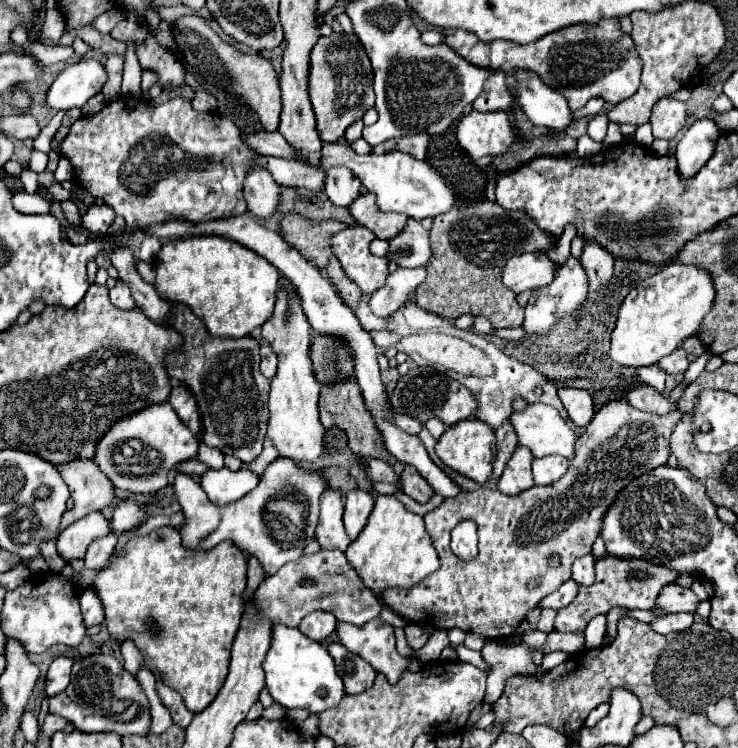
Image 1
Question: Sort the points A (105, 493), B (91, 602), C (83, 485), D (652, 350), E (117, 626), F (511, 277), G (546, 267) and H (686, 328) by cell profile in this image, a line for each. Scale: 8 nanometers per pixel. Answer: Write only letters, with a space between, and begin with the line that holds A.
A C
B
D H
E
F G

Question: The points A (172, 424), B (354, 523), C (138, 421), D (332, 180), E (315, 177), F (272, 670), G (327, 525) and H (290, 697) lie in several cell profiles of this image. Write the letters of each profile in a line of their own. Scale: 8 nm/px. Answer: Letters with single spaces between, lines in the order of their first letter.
A C
B
D
E
F H
G

